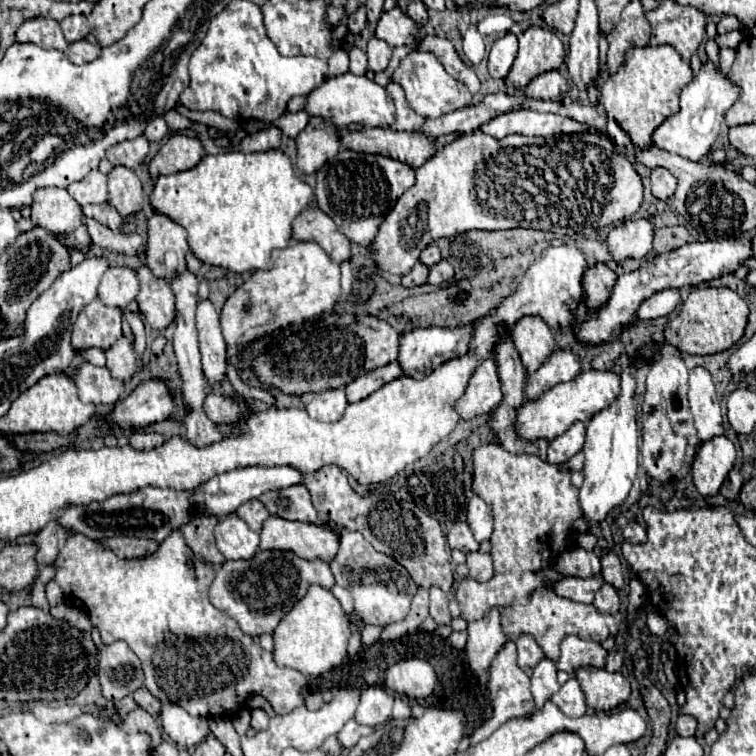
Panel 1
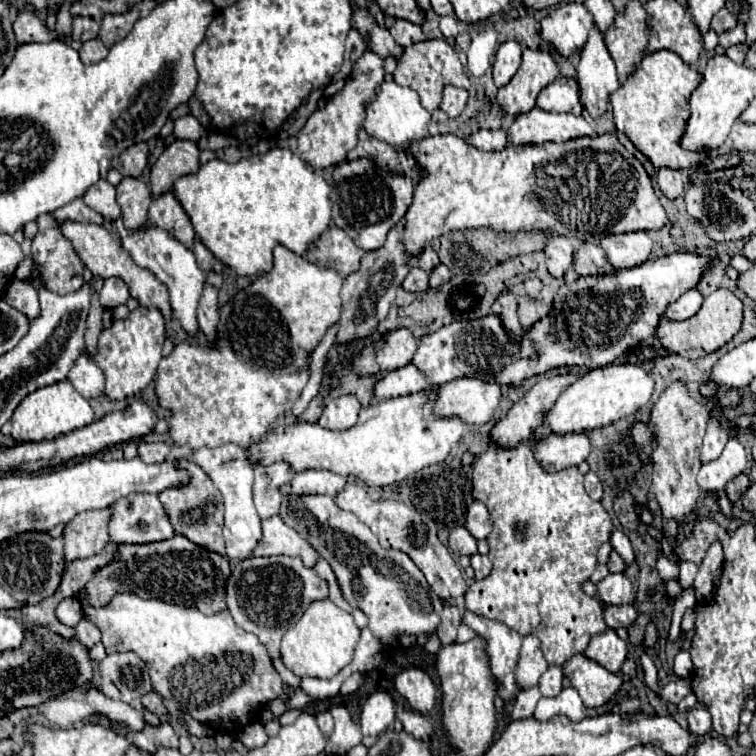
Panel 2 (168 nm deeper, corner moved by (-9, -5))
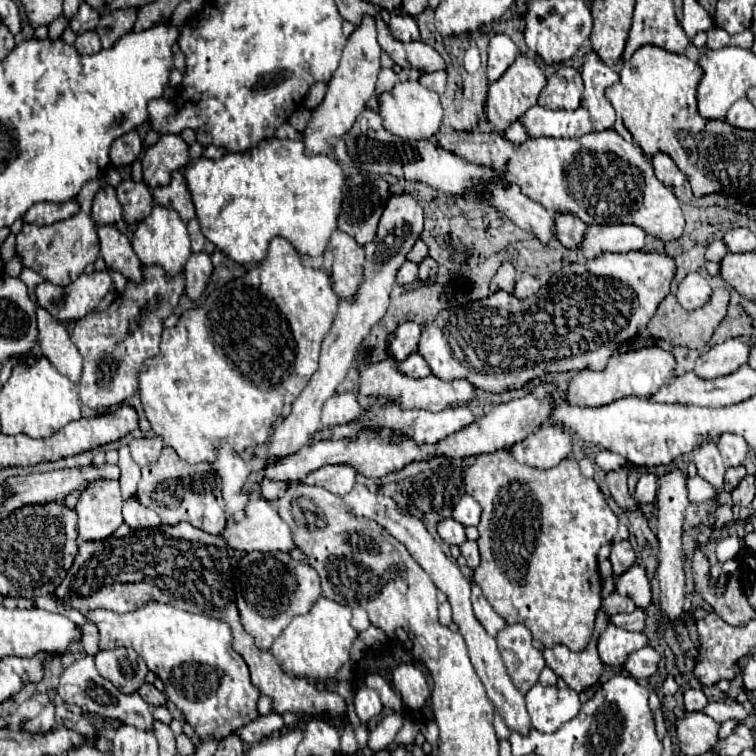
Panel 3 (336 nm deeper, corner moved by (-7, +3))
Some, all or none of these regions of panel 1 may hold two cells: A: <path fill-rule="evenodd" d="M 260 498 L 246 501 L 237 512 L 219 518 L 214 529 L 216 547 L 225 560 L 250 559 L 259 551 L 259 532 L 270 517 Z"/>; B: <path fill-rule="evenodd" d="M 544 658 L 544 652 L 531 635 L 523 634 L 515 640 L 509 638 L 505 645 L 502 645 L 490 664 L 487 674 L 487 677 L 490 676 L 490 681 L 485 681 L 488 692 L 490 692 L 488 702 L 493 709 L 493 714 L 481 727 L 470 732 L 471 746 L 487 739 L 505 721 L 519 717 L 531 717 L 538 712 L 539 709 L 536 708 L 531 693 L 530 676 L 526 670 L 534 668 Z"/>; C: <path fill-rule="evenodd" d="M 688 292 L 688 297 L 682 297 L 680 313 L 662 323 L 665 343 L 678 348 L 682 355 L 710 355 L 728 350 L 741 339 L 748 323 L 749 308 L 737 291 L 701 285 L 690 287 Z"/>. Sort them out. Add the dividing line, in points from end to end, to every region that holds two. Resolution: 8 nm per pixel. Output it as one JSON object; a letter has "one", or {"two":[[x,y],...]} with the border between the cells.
{"A":{"two":[[237,511],[237,514],[251,528],[258,532]]},"B":{"two":[[515,640],[516,662],[525,672]]},"C":"one"}

